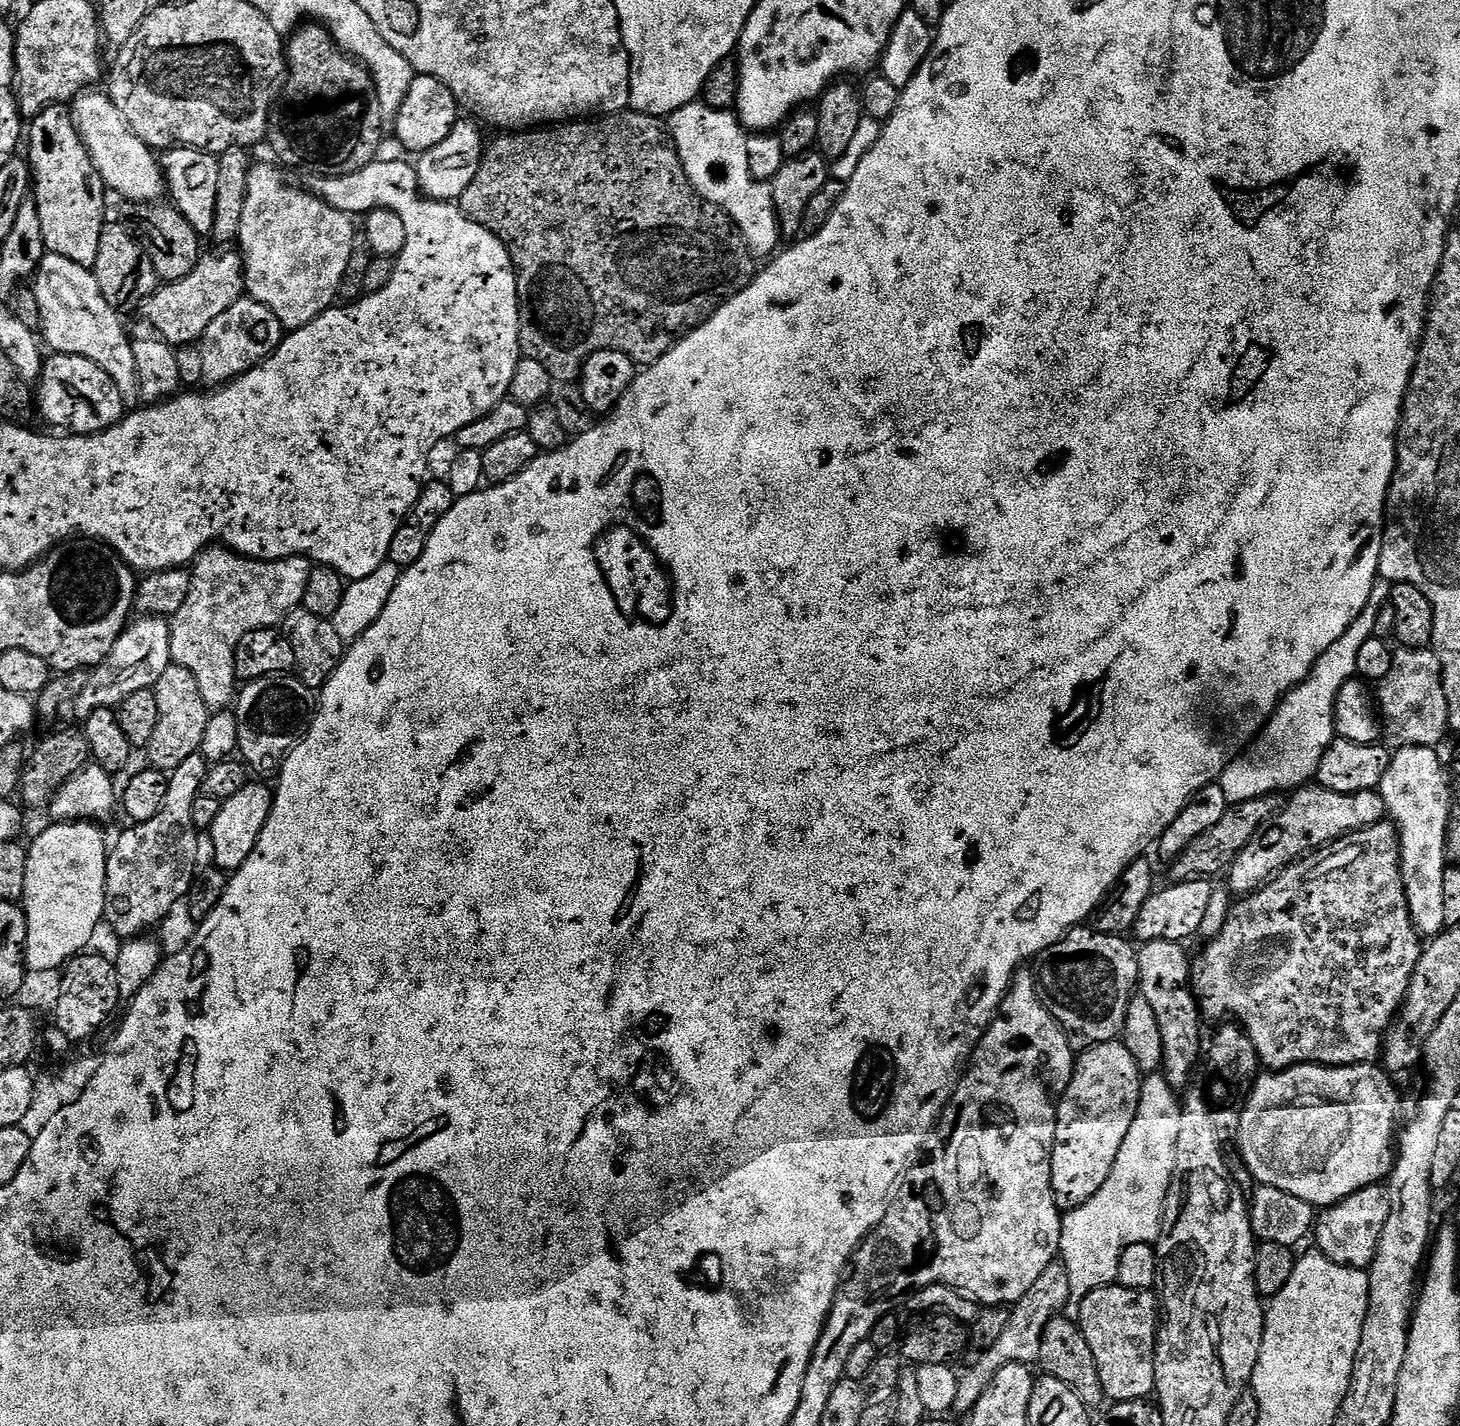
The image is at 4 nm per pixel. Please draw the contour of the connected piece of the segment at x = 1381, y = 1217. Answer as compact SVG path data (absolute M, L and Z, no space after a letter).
M1383 1183L1371 1184L1354 1194L1350 1194L1340 1204L1334 1204L1332 1207L1325 1208L1319 1213L1314 1225L1314 1240L1316 1236L1317 1242L1320 1243L1317 1244L1319 1251L1323 1252L1328 1260L1333 1260L1336 1264L1341 1264L1347 1268L1371 1269L1376 1257L1376 1251L1380 1246L1382 1232L1394 1207L1393 1193L1387 1187L1384 1189L1384 1187Z

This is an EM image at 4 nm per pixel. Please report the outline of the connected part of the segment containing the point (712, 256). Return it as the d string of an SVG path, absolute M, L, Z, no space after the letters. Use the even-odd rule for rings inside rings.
M625 110L619 114L613 114L603 118L592 118L587 122L569 122L559 126L548 126L543 130L520 130L515 134L500 134L496 141L487 145L484 153L484 161L480 163L478 174L470 186L466 186L464 193L460 195L458 206L469 220L486 226L508 248L512 256L512 267L516 270L516 285L518 286L518 298L520 299L520 351L525 357L537 359L542 362L546 370L556 382L576 382L580 379L580 371L584 369L584 363L594 354L602 350L618 350L626 354L637 366L647 366L658 362L676 344L677 340L693 332L698 326L702 326L720 309L727 304L731 296L737 296L750 282L755 280L758 271L757 257L753 256L750 246L746 242L740 244L738 240L732 244L732 250L718 250L716 246L708 244L708 252L698 248L700 246L700 234L696 234L696 224L690 222L688 228L684 228L684 220L692 218L692 210L672 208L672 196L666 196L666 202L660 198L662 192L658 188L652 188L652 182L646 166L640 166L640 160L636 158L636 144L634 138L644 138L642 134L648 134L648 140L654 140L654 152L658 156L668 150L668 140L658 128L661 117L648 116L644 112ZM684 240L694 240L694 250L684 252Z

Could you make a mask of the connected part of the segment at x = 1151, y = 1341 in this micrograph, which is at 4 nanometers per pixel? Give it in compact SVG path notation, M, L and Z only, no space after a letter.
M1119 1283L1096 1288L1079 1301L1078 1323L1094 1350L1109 1401L1144 1400L1156 1390L1156 1342L1162 1324L1162 1304L1152 1290L1122 1288Z

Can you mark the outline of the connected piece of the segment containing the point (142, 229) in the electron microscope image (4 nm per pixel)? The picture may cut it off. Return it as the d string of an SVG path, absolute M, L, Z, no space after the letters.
M160 202L155 204L127 205L128 209L118 217L119 223L144 248L144 253L154 262L154 270L161 281L171 282L186 278L202 255L202 236L195 232L176 207Z

